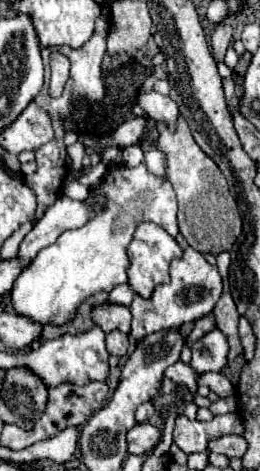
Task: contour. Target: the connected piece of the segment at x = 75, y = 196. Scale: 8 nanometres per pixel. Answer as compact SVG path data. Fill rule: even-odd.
M77 180L68 183L67 189L64 187L64 194L72 200L84 200L89 195L89 188L79 183Z

